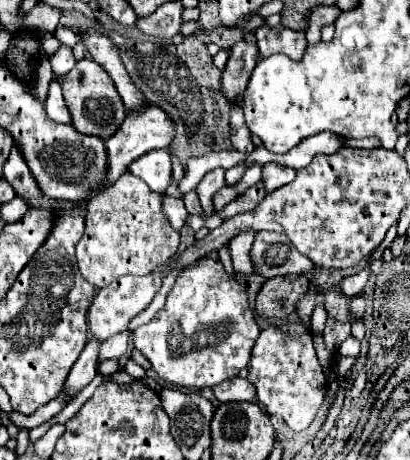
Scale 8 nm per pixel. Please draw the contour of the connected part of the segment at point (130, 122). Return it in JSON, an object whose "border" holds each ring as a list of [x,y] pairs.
{"border":[[[145,104],[141,110],[129,112],[127,120],[119,126],[119,132],[111,136],[111,140],[105,140],[107,146],[107,160],[109,160],[109,174],[107,174],[107,184],[113,184],[125,170],[127,166],[137,160],[139,156],[159,150],[159,148],[169,148],[175,138],[175,122],[165,116],[161,108],[155,108],[155,104]]]}

